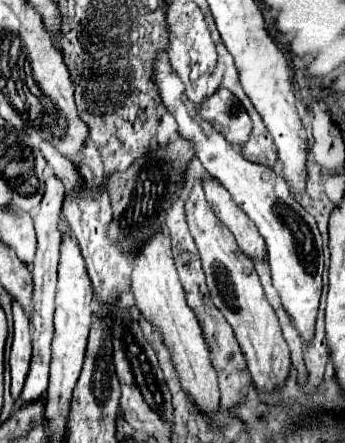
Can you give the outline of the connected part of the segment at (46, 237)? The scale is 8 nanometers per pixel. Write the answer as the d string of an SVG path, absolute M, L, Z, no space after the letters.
M51 175L47 179L47 189L45 197L33 217L35 231L37 231L37 257L33 261L33 301L35 301L35 315L31 319L31 337L33 337L33 361L31 369L27 375L25 389L21 393L23 401L37 399L49 383L49 361L51 361L51 337L53 337L53 311L55 311L55 283L57 283L57 263L59 263L59 243L61 243L61 233L59 233L59 221L61 221L61 207L65 201L65 187L59 181L59 177Z

